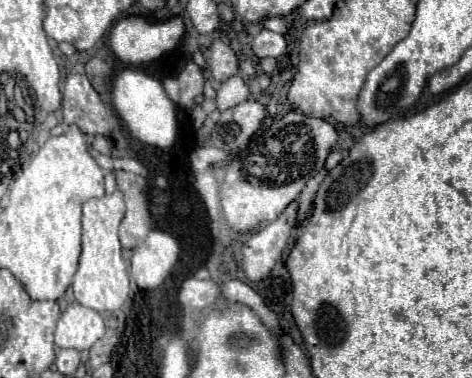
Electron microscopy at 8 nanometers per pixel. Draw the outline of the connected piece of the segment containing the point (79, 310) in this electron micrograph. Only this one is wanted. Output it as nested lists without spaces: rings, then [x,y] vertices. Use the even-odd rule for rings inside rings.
[[[68,303],[56,325],[56,345],[62,349],[90,349],[106,333],[104,319],[98,311],[80,303]]]

